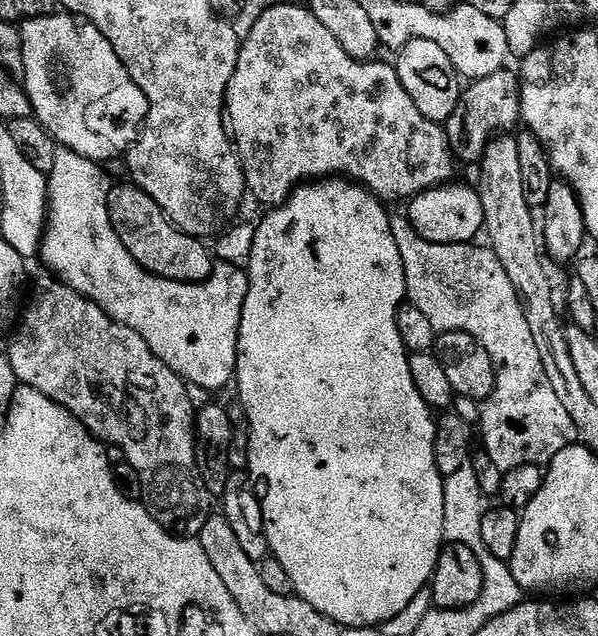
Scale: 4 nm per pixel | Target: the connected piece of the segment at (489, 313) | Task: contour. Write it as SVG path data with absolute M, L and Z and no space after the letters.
M391 217L390 228L396 238L396 248L400 248L400 260L404 264L406 298L409 305L424 312L428 324L436 332L464 332L472 336L488 352L494 365L494 391L492 396L481 403L482 444L481 449L492 458L493 464L503 472L521 466L545 467L565 446L577 439L577 429L573 426L572 416L568 416L564 404L556 397L548 372L544 372L544 360L540 360L540 348L532 336L532 328L526 319L526 309L522 307L504 264L485 245L461 242L460 244L432 244L414 231L409 217Z

